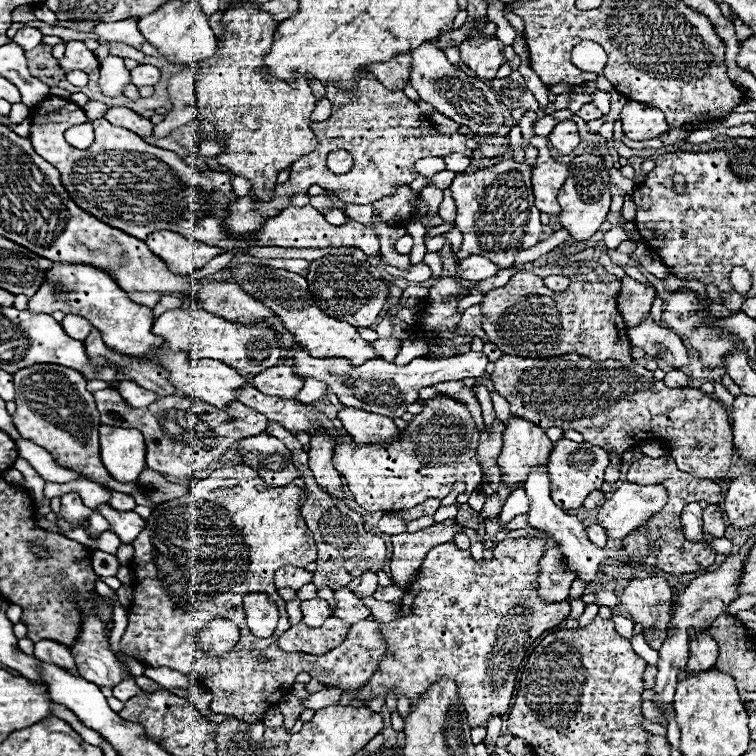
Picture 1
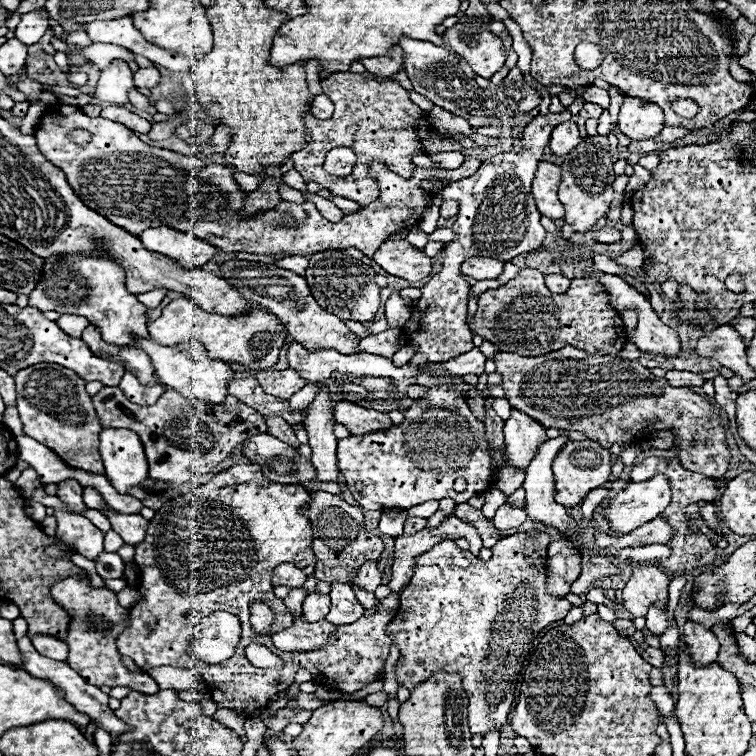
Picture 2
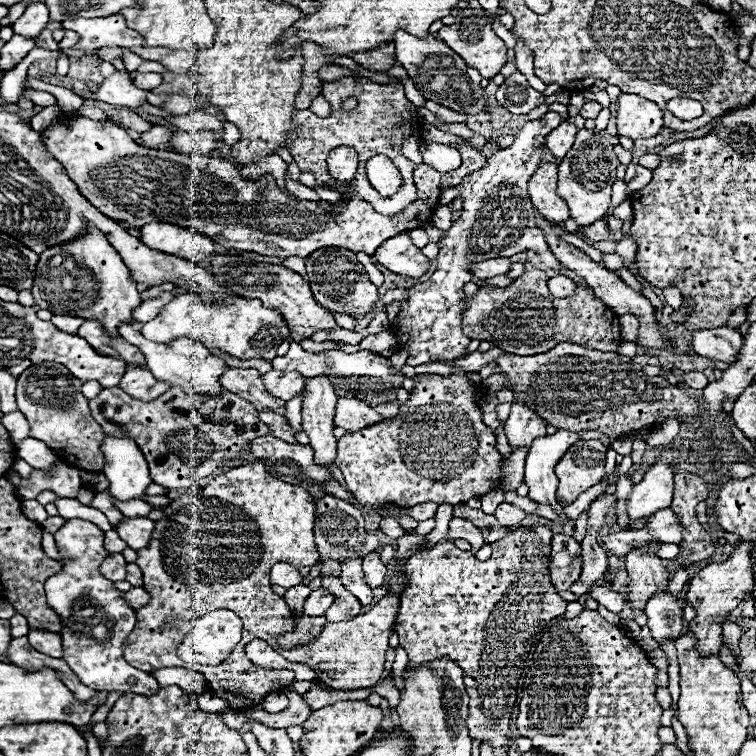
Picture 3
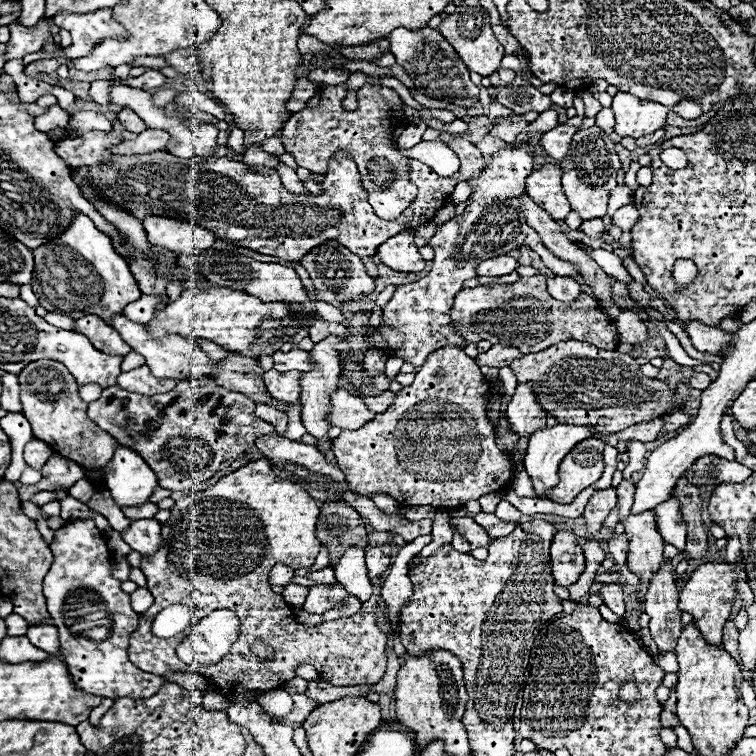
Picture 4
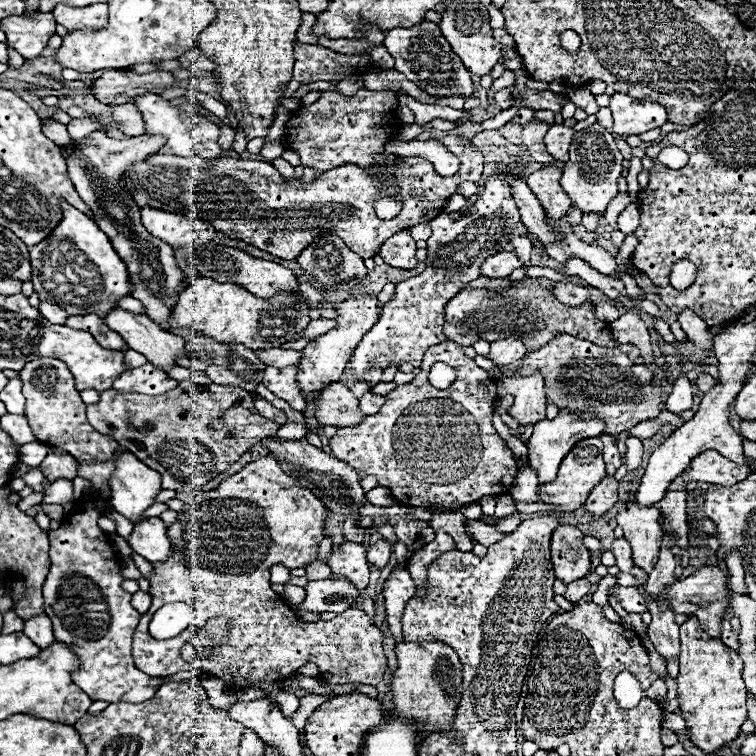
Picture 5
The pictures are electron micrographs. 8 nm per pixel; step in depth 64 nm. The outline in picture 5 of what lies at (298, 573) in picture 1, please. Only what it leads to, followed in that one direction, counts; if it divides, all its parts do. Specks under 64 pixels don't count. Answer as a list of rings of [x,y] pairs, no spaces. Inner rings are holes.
[[[274,564],[270,568],[270,582],[272,584],[286,584],[290,580],[290,570],[282,564]]]

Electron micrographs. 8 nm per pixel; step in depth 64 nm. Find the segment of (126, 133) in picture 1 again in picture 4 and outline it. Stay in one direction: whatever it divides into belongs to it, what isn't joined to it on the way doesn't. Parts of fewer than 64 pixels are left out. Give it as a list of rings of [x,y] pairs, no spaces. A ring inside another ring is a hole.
[[[90,130],[80,136],[66,134],[64,140],[54,142],[54,152],[70,166],[70,170],[86,166],[86,180],[92,186],[94,194],[106,202],[116,204],[120,210],[130,212],[140,222],[146,216],[164,216],[192,222],[210,230],[220,240],[228,240],[230,244],[284,260],[300,260],[314,246],[320,246],[328,240],[340,242],[358,256],[374,256],[376,248],[398,232],[414,230],[422,224],[428,224],[434,218],[436,210],[444,206],[454,186],[482,172],[486,166],[480,150],[464,138],[452,140],[448,144],[454,152],[458,152],[462,160],[462,166],[454,176],[442,178],[434,174],[434,170],[426,164],[412,160],[412,170],[408,178],[418,186],[418,196],[396,220],[382,220],[376,218],[372,206],[368,204],[366,190],[362,190],[360,186],[360,174],[354,158],[344,150],[334,152],[328,162],[328,172],[322,180],[322,196],[296,196],[280,184],[278,172],[270,168],[260,166],[250,170],[242,162],[230,158],[198,156],[192,160],[168,152],[116,158],[110,150],[120,142],[122,138],[114,130]]]

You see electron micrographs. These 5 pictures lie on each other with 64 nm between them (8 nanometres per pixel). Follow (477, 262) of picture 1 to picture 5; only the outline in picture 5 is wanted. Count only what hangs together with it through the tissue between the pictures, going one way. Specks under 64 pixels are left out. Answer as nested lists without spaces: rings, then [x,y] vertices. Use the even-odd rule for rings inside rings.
[[[498,252],[494,256],[490,256],[482,266],[482,276],[488,278],[506,278],[512,274],[512,270],[520,268],[522,262],[518,260],[518,256],[514,252]]]

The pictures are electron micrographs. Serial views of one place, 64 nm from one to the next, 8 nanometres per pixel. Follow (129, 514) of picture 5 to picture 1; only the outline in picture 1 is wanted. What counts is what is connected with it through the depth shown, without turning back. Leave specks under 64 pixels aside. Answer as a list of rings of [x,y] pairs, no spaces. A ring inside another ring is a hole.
[[[100,426],[102,460],[110,476],[122,484],[136,482],[146,466],[146,442],[142,432],[120,426]]]

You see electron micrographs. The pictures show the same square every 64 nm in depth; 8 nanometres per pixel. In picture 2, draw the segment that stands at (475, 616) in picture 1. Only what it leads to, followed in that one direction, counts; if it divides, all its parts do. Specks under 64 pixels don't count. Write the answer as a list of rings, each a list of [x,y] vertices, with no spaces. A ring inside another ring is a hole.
[[[534,530],[498,540],[488,562],[482,562],[468,550],[458,548],[454,540],[444,540],[426,554],[418,556],[414,576],[406,590],[400,592],[398,614],[386,628],[402,656],[400,666],[394,668],[396,682],[408,690],[414,690],[418,682],[424,682],[440,670],[456,672],[460,674],[462,688],[468,694],[468,724],[472,734],[486,734],[492,728],[502,728],[516,696],[514,682],[518,682],[518,674],[524,668],[534,638],[548,624],[564,620],[572,608],[566,598],[552,598],[546,592],[544,576],[548,544],[550,538]]]

